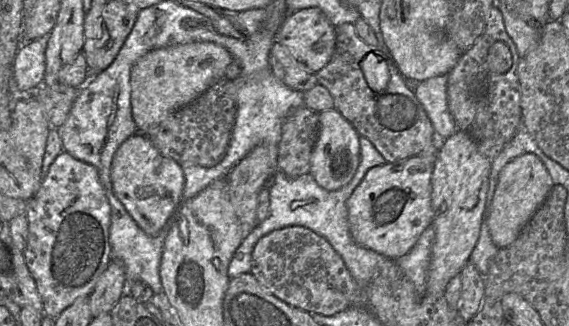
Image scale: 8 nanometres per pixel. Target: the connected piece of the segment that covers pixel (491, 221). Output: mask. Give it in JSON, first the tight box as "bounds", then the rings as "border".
{"bounds":[488,153,553,248],"border":[[[532,153],[520,155],[503,167],[488,217],[489,233],[498,248],[508,247],[518,238],[525,225],[544,203],[553,185],[548,170]]]}

